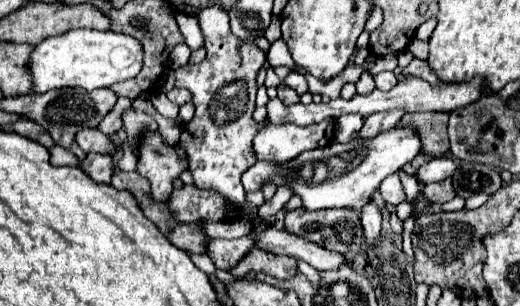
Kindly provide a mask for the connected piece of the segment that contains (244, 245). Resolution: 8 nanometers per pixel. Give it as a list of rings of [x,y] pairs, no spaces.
[[[250,234],[236,240],[206,240],[204,244],[206,254],[212,258],[216,268],[220,270],[232,268],[232,264],[236,264],[240,256],[244,256],[244,252],[248,252],[252,246],[254,244],[252,244]]]

